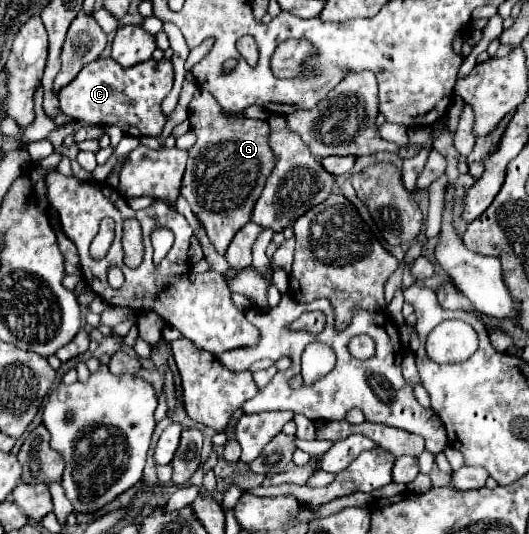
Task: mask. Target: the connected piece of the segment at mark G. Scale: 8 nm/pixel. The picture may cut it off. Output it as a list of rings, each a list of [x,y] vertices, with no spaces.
[[[203,89],[195,91],[189,103],[189,121],[191,129],[197,133],[197,141],[189,149],[181,195],[189,201],[193,213],[203,223],[217,253],[225,255],[235,233],[251,221],[251,209],[277,165],[277,157],[269,145],[271,127],[267,121],[259,119],[221,117],[219,104],[211,93]]]

